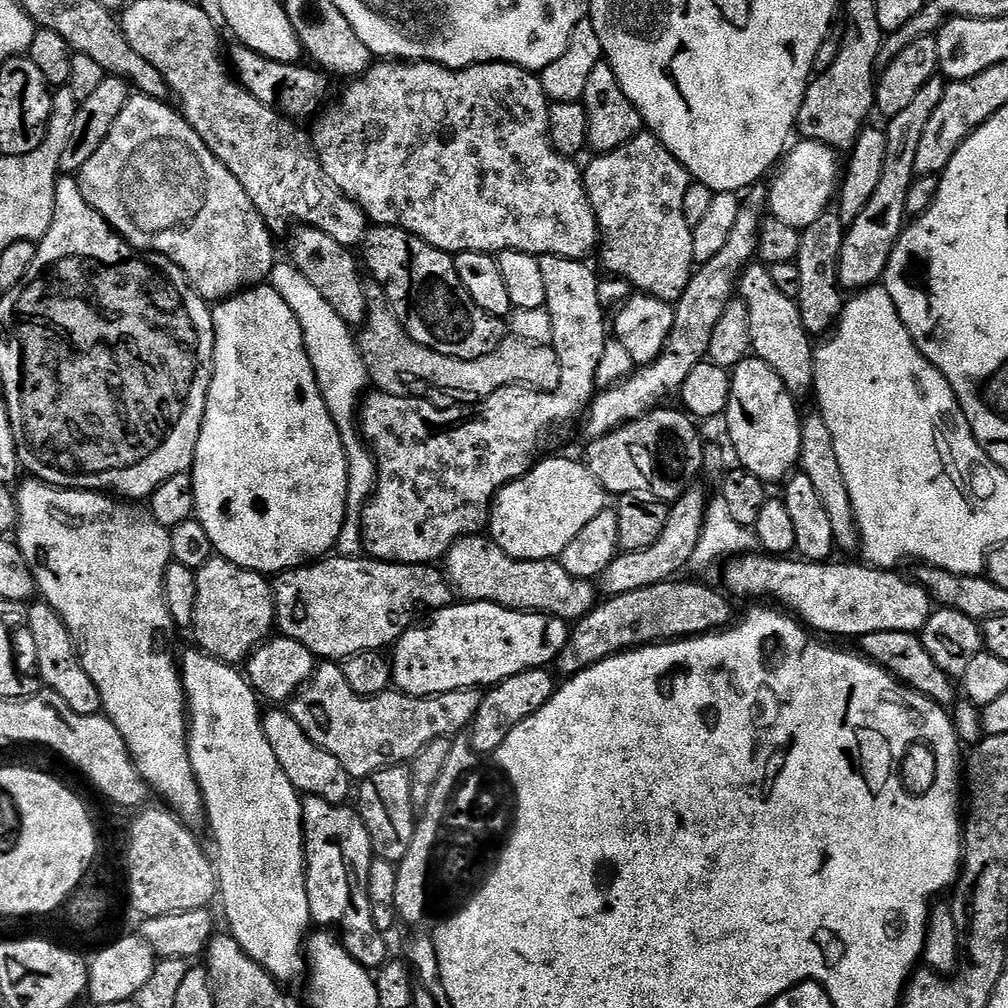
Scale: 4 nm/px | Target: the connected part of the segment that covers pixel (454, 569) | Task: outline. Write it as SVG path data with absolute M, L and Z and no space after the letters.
M480 534L456 541L446 557L447 564L448 583L468 602L489 600L491 604L500 604L504 608L543 612L565 622L581 620L598 603L597 589L589 581L576 580L566 574L556 560L516 560Z

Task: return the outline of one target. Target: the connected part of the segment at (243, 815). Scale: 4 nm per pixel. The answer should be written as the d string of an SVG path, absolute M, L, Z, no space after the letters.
M193 650L193 652L188 652L184 656L184 664L182 663L182 679L184 682L184 699L186 701L186 711L188 713L188 761L192 767L192 774L196 779L198 786L200 787L200 793L204 799L204 816L206 817L206 824L212 827L212 836L216 839L216 856L214 852L214 867L216 869L216 875L218 877L218 900L219 903L224 903L224 916L228 919L227 931L233 936L238 942L238 946L242 946L242 950L247 954L250 959L255 962L255 964L261 964L269 974L271 974L272 979L277 982L283 982L283 980L296 980L301 979L302 973L306 968L306 937L309 935L310 927L313 923L312 915L310 914L310 902L308 901L308 891L306 890L306 878L304 877L304 805L302 803L301 793L297 791L297 788L291 784L290 778L283 773L282 766L278 766L278 758L274 758L274 750L270 750L270 742L266 742L266 734L264 733L264 725L262 723L262 708L259 708L256 703L258 703L258 697L252 685L248 683L247 679L243 675L240 676L236 673L237 669L231 664L224 663L223 660L215 660L213 656L209 656L208 653L199 650Z

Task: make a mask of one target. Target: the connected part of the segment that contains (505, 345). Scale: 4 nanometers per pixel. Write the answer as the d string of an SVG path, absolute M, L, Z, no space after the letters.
M369 311L359 329L360 336L358 332L359 352L364 360L367 379L381 392L414 396L437 406L475 406L498 389L509 388L512 384L522 384L538 392L551 392L560 384L560 359L551 346L505 338L484 356L456 360L416 344L405 332L403 323L391 311L388 312Z

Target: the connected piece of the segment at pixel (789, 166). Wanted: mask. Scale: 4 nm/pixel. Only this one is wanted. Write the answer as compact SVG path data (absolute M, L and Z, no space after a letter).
M807 138L799 142L801 144L796 149L793 147L783 157L782 167L771 177L772 189L767 189L766 204L775 219L786 222L786 226L791 228L803 230L810 226L810 222L818 222L821 214L829 211L831 204L828 203L831 200L833 203L838 192L838 168L836 172L837 153L827 144Z

